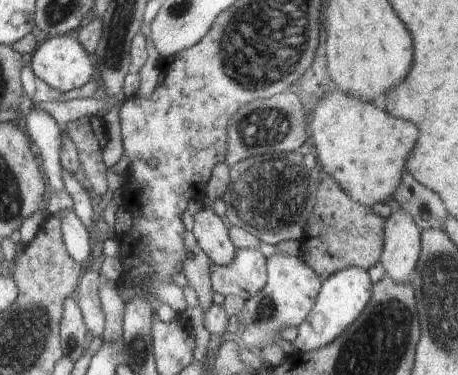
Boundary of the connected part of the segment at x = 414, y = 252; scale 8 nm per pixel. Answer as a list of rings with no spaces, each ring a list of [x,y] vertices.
[[[397,210],[385,219],[383,229],[383,251],[379,258],[385,274],[396,283],[412,278],[417,269],[421,251],[421,231],[414,218]]]

